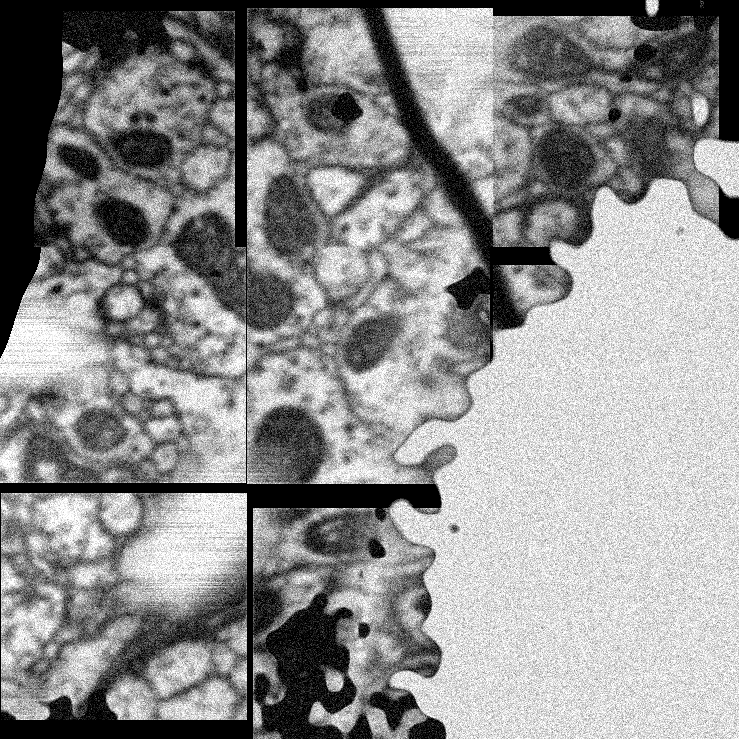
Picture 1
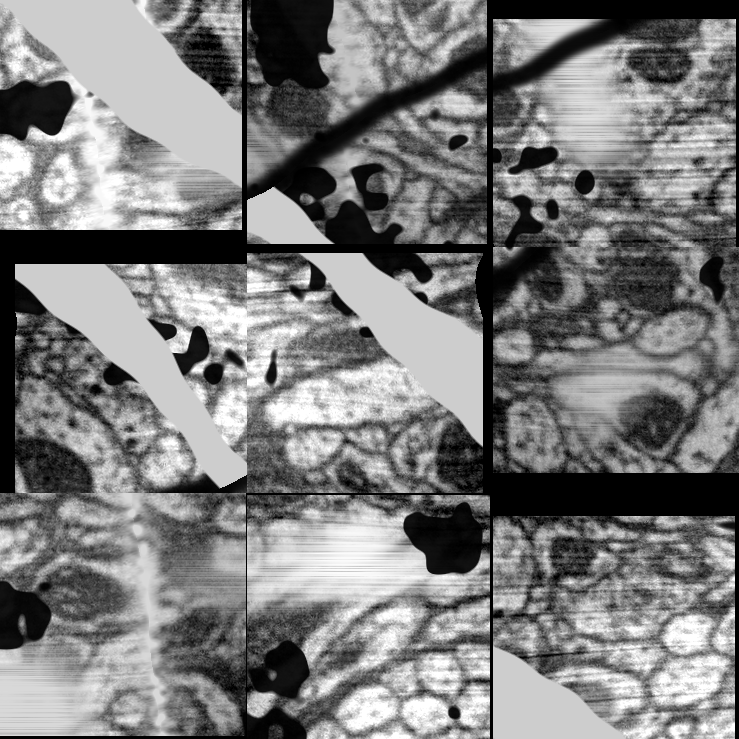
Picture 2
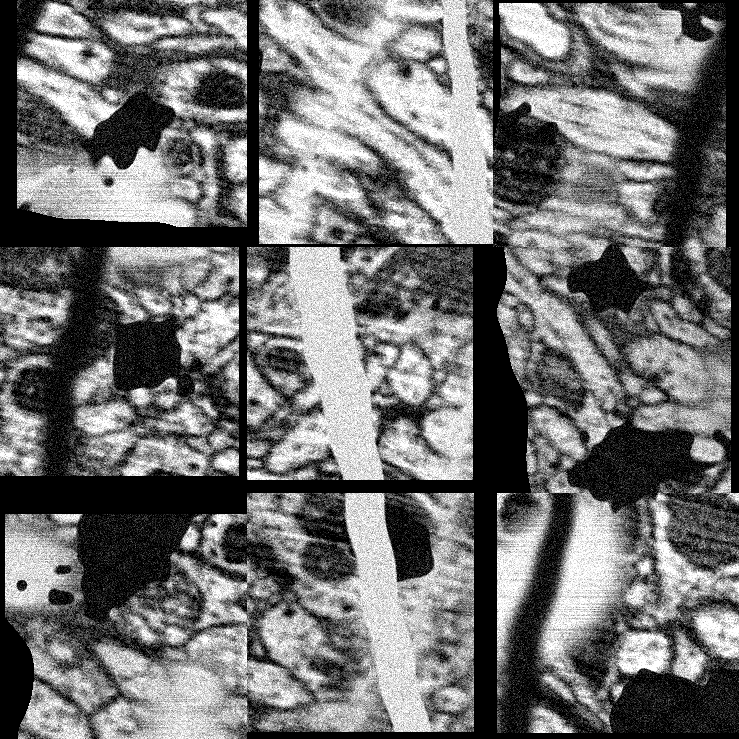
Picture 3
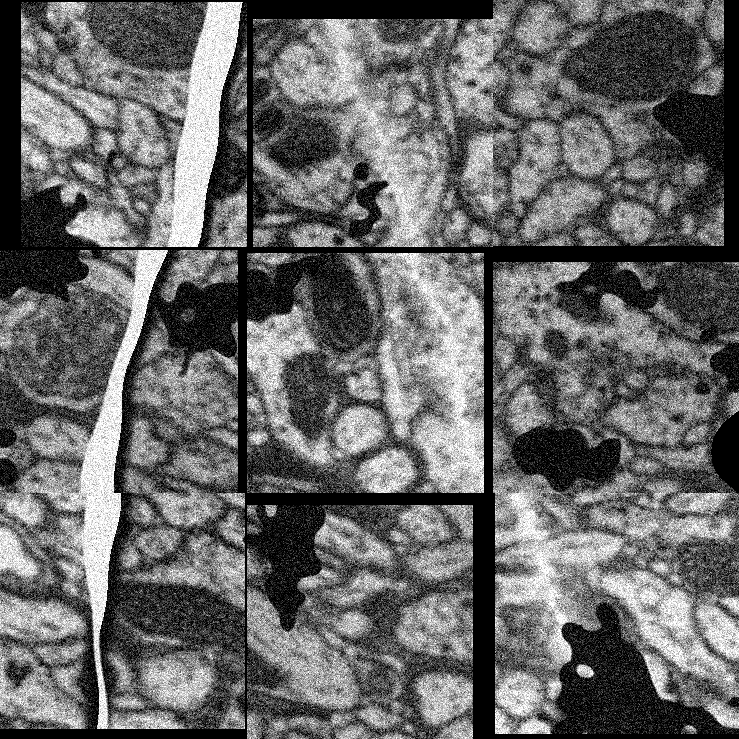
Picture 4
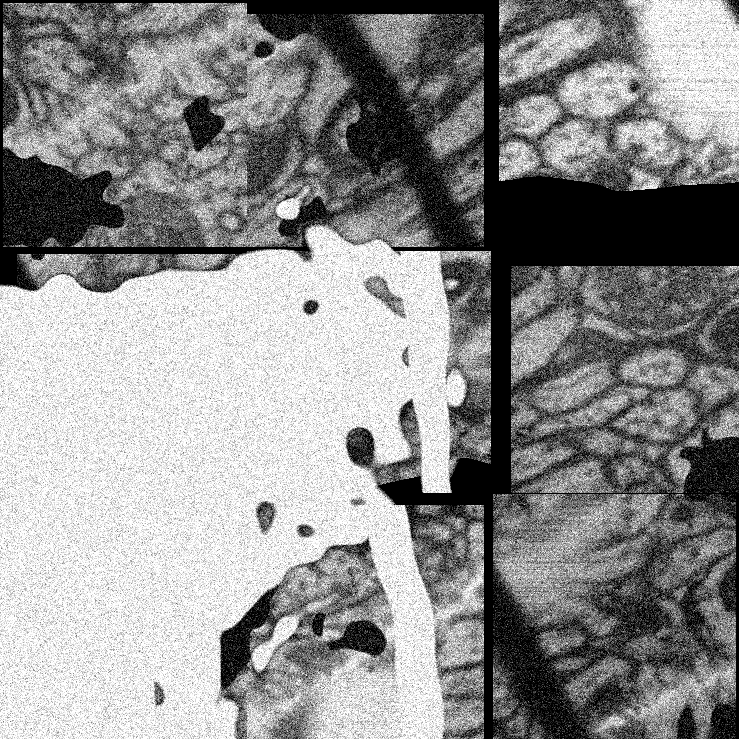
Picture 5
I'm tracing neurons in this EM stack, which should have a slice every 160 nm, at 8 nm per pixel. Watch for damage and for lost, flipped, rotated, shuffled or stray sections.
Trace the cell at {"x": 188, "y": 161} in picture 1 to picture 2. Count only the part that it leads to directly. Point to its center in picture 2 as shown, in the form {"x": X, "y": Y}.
{"x": 168, "y": 463}

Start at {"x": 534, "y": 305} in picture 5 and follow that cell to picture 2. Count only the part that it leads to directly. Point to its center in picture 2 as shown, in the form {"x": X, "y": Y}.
{"x": 631, "y": 605}

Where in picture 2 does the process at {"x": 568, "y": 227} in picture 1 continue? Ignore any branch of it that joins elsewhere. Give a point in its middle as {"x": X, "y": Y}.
{"x": 512, "y": 348}

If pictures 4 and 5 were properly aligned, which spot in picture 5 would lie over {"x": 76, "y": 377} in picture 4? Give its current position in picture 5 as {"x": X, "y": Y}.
{"x": 655, "y": 300}

